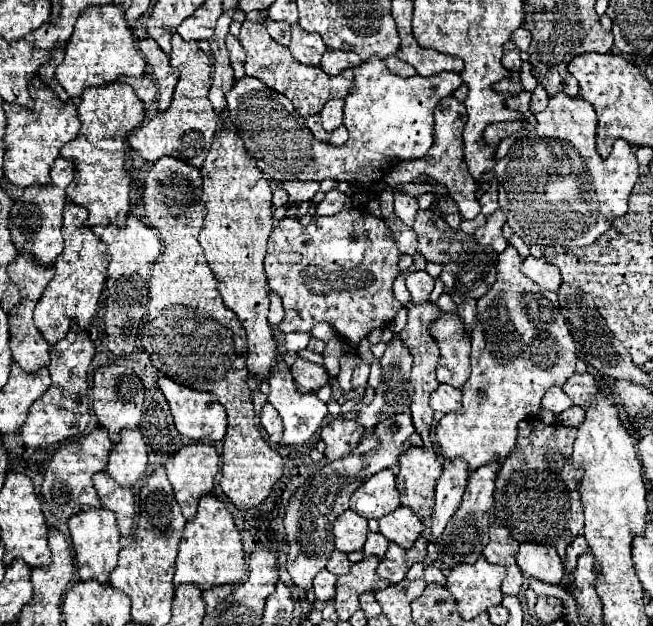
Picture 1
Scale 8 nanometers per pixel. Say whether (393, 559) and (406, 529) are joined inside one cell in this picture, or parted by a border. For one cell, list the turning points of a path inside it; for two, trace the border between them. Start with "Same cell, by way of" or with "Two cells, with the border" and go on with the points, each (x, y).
Two cells, with the border (389, 542), (396, 543), (403, 549), (410, 549), (413, 547), (414, 542), (423, 535)

